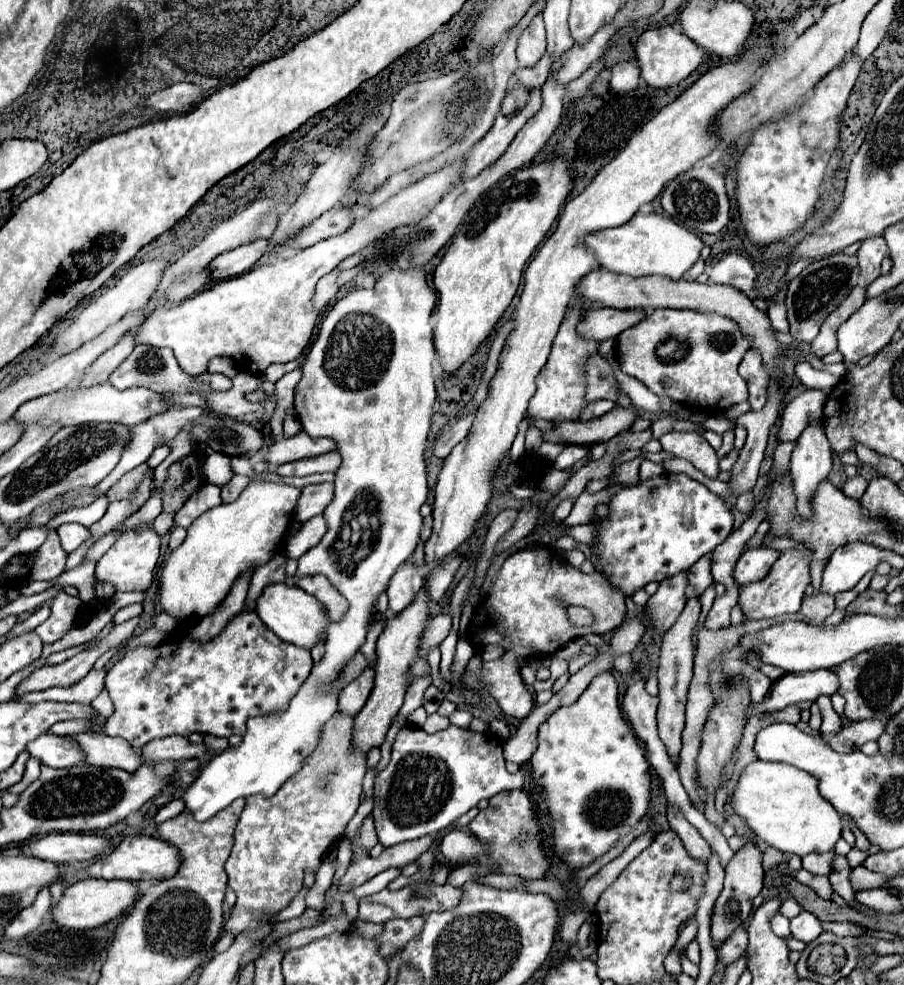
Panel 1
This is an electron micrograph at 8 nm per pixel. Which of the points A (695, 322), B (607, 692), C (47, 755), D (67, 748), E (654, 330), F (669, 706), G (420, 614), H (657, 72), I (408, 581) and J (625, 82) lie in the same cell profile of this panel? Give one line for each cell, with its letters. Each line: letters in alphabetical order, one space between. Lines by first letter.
A E
B
C D
F
G
H
I
J

